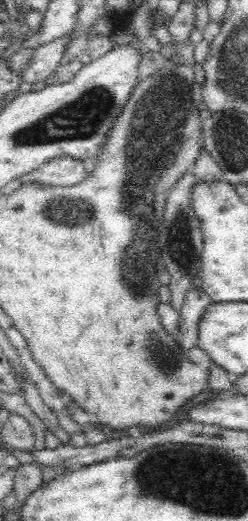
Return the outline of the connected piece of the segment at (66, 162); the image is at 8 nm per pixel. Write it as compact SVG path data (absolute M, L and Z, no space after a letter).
M58 155L57 158L50 159L48 163L44 163L21 176L16 181L22 182L38 182L48 186L71 186L84 179L86 169L83 162L66 155Z

